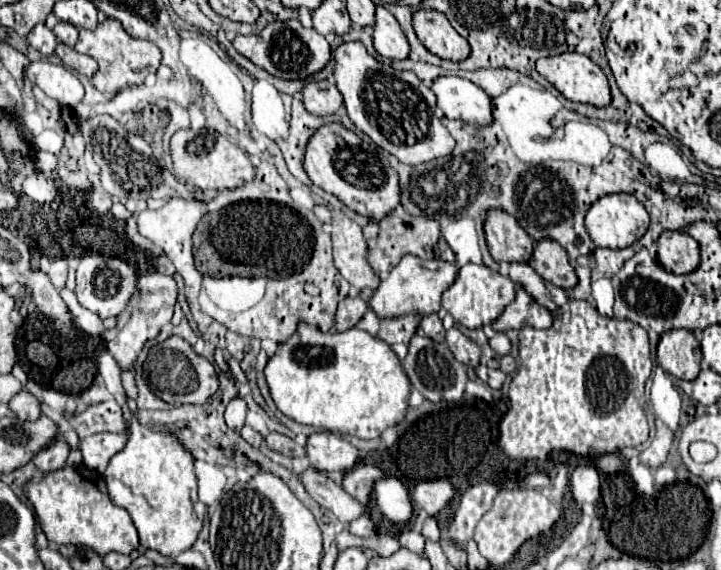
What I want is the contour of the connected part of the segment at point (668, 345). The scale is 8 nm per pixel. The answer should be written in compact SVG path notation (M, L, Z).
M669 329L657 345L657 363L679 379L693 381L699 375L699 341L689 329Z

